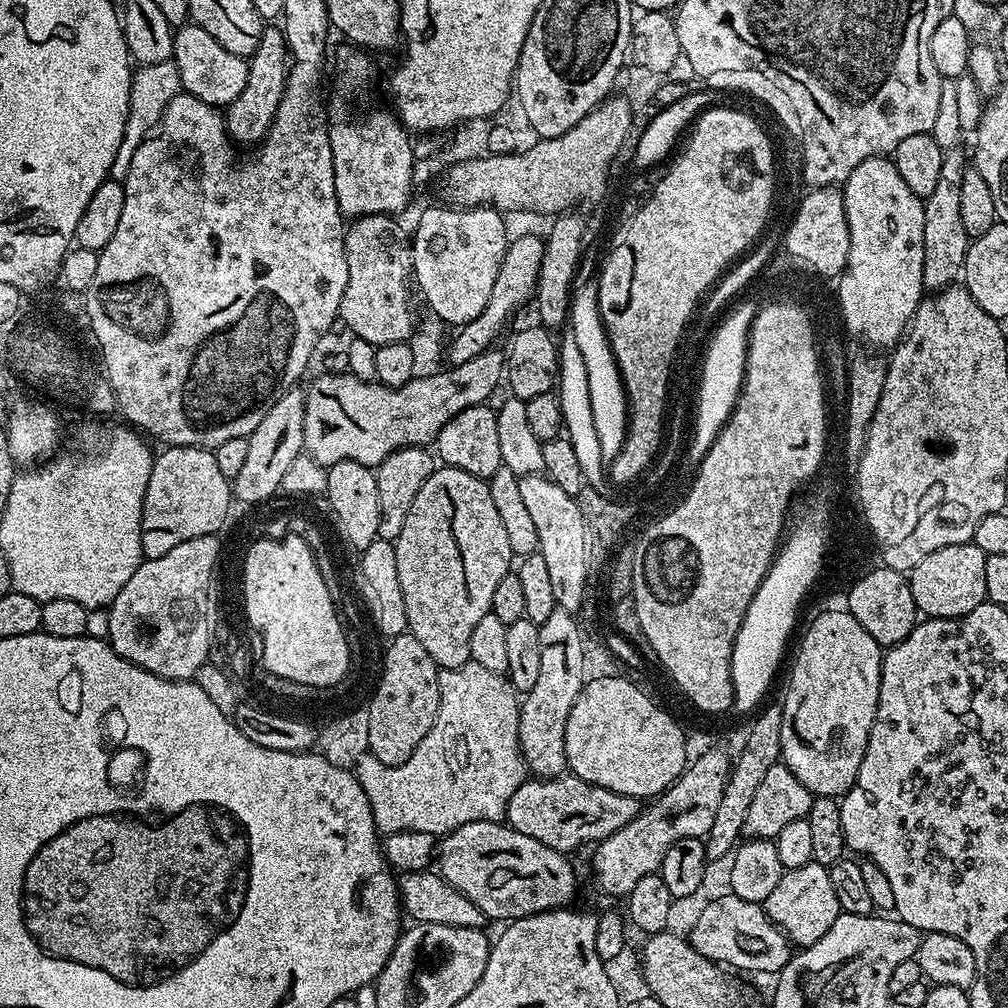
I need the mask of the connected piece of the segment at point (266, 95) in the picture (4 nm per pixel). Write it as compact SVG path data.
M276 26L265 27L262 38L258 42L258 50L247 57L248 73L246 74L246 87L242 94L234 98L234 102L226 105L223 113L224 129L228 132L228 139L233 145L252 144L256 146L268 135L270 126L276 117L278 102L282 102L284 83L288 77L290 67L290 49L283 31Z

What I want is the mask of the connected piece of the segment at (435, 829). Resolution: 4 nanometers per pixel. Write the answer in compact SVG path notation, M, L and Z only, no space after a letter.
M475 666L441 668L440 714L434 718L432 732L410 754L409 766L420 770L420 784L408 788L408 796L388 816L388 824L411 824L434 837L441 835L440 828L451 830L462 826L465 820L503 821L508 799L522 782L522 757L520 754L519 707L512 708L514 689L503 675Z

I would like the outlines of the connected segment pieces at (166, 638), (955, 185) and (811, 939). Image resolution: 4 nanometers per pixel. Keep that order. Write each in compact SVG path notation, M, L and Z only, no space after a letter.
M203 536L190 538L190 542L182 542L174 546L174 550L162 554L162 558L157 560L145 559L138 566L138 570L134 570L130 582L126 582L122 590L118 590L118 594L107 609L108 635L106 639L112 645L112 649L122 658L126 658L150 674L158 674L167 680L192 680L196 671L202 665L209 663L210 639L206 636L204 618L200 614L186 614L184 590L190 588L192 582L200 582L200 586L204 588L216 554L216 541Z
M963 147L945 151L937 185L929 196L923 197L924 221L922 222L922 282L925 289L939 290L955 285L961 279L970 238L962 226L960 191L968 161Z
M810 863L785 871L783 878L774 886L770 898L763 902L764 912L785 933L793 945L809 948L840 917L838 898L834 895L834 885L830 882L830 874L825 865Z

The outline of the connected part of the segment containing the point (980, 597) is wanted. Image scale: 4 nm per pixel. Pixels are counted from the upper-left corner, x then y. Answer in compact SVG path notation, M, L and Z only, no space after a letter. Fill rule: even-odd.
M974 543L955 544L954 546L942 546L934 550L934 554L926 554L922 562L918 562L910 573L910 583L914 602L917 609L925 617L938 620L953 620L959 616L970 614L979 604L986 600L986 556Z

